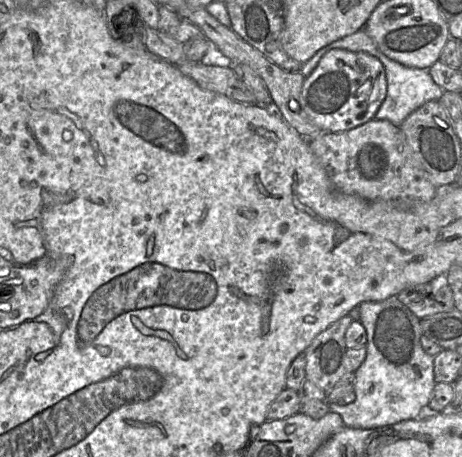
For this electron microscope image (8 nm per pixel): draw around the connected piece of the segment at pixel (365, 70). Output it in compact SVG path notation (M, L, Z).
M332 49L319 61L302 86L302 105L313 123L323 132L343 132L375 117L387 94L385 68L366 52Z

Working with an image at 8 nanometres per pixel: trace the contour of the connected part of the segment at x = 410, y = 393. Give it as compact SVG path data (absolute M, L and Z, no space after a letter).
M397 295L380 302L363 302L357 308L359 310L359 321L364 326L367 334L367 351L364 361L354 372L353 390L356 398L347 405L328 402L330 411L339 414L345 426L361 429L390 426L403 420L438 413L427 407L436 384L433 371L435 356L427 354L421 346L420 319L399 301Z

